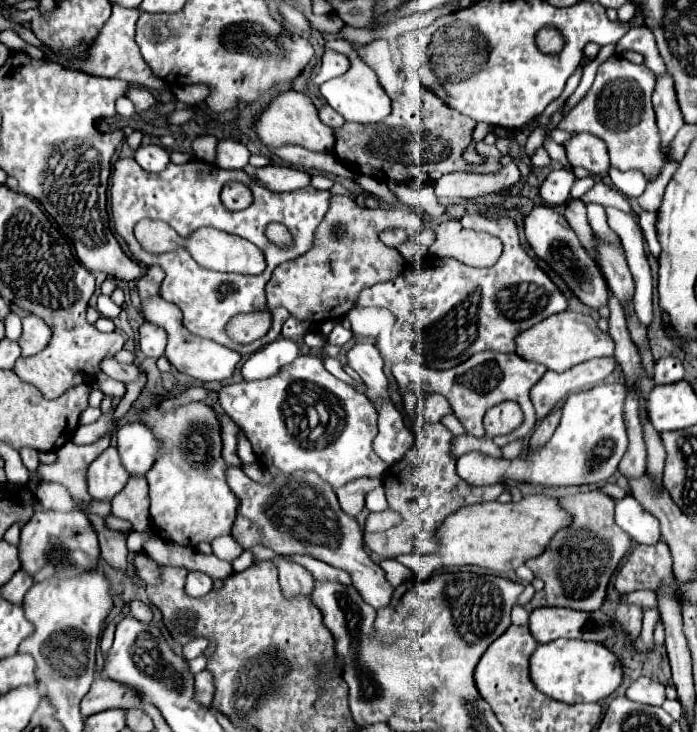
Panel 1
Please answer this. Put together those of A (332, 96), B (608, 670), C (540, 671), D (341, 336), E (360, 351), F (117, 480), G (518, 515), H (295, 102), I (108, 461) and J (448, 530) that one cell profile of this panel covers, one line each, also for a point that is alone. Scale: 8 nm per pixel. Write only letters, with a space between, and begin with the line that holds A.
A
B C
D
E
F I
G J
H

